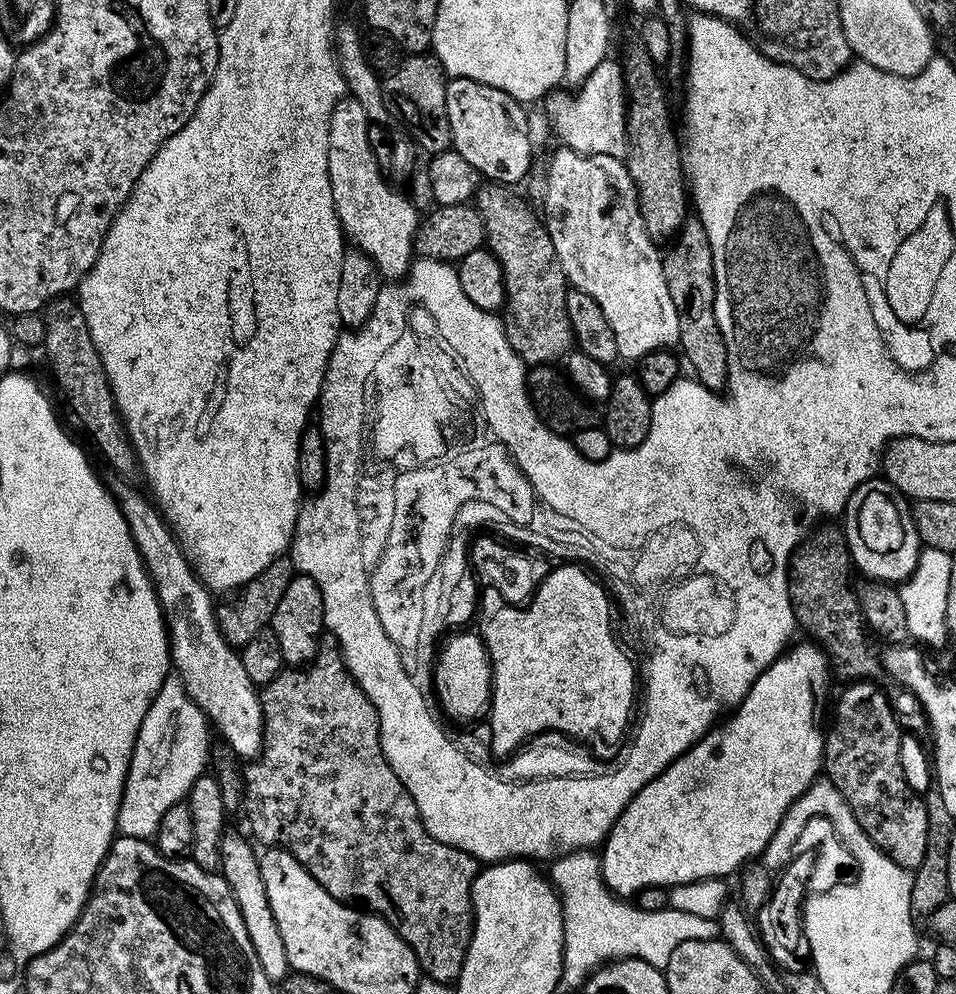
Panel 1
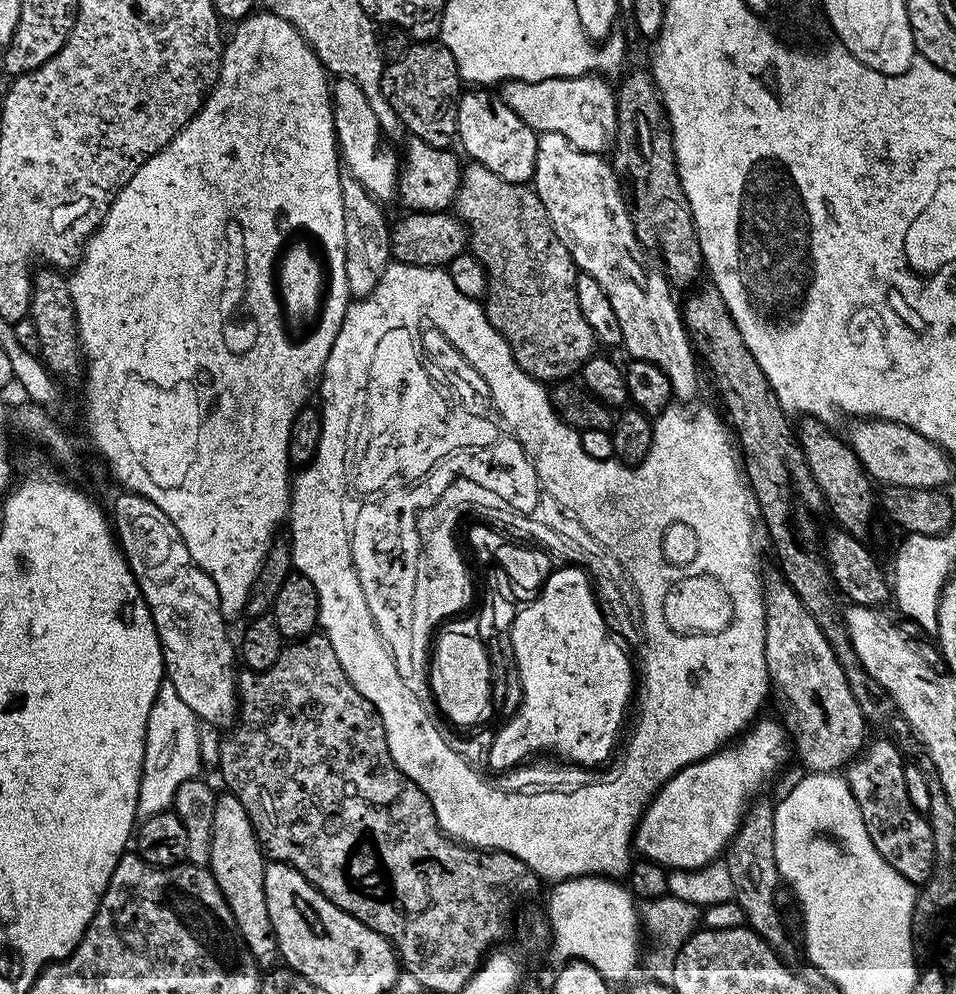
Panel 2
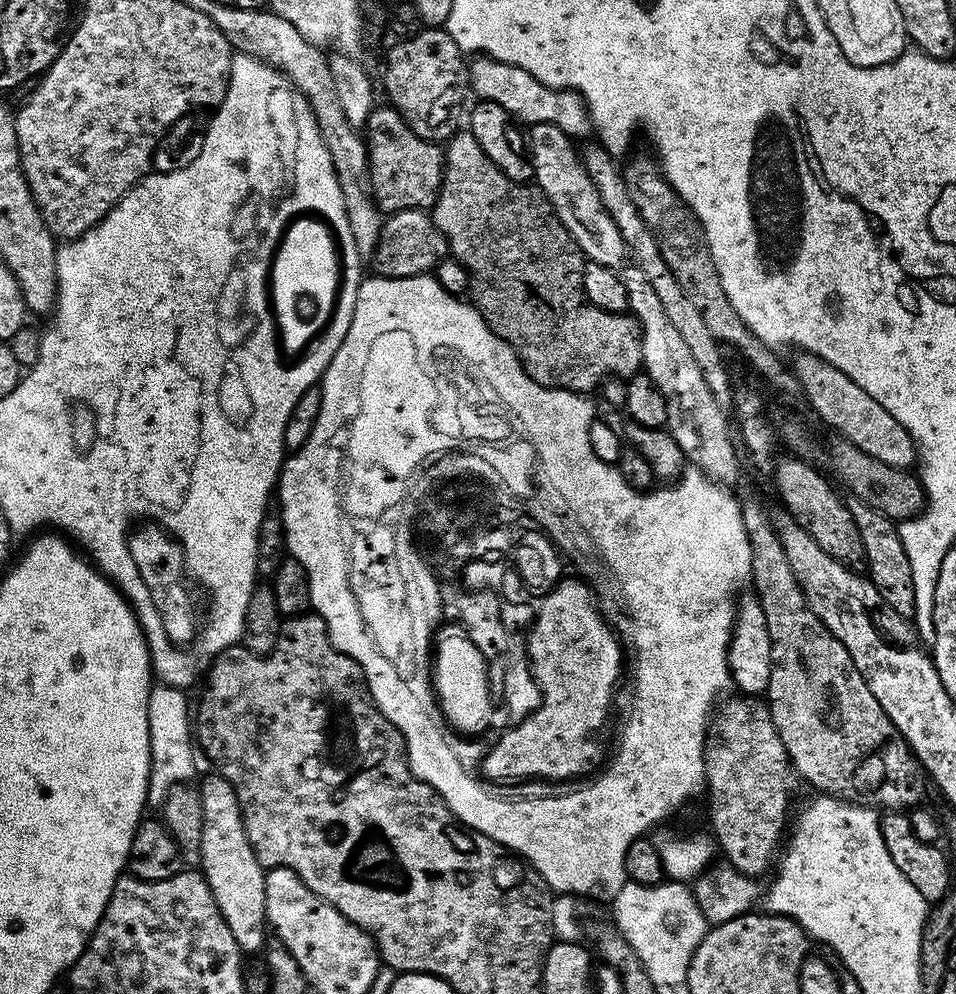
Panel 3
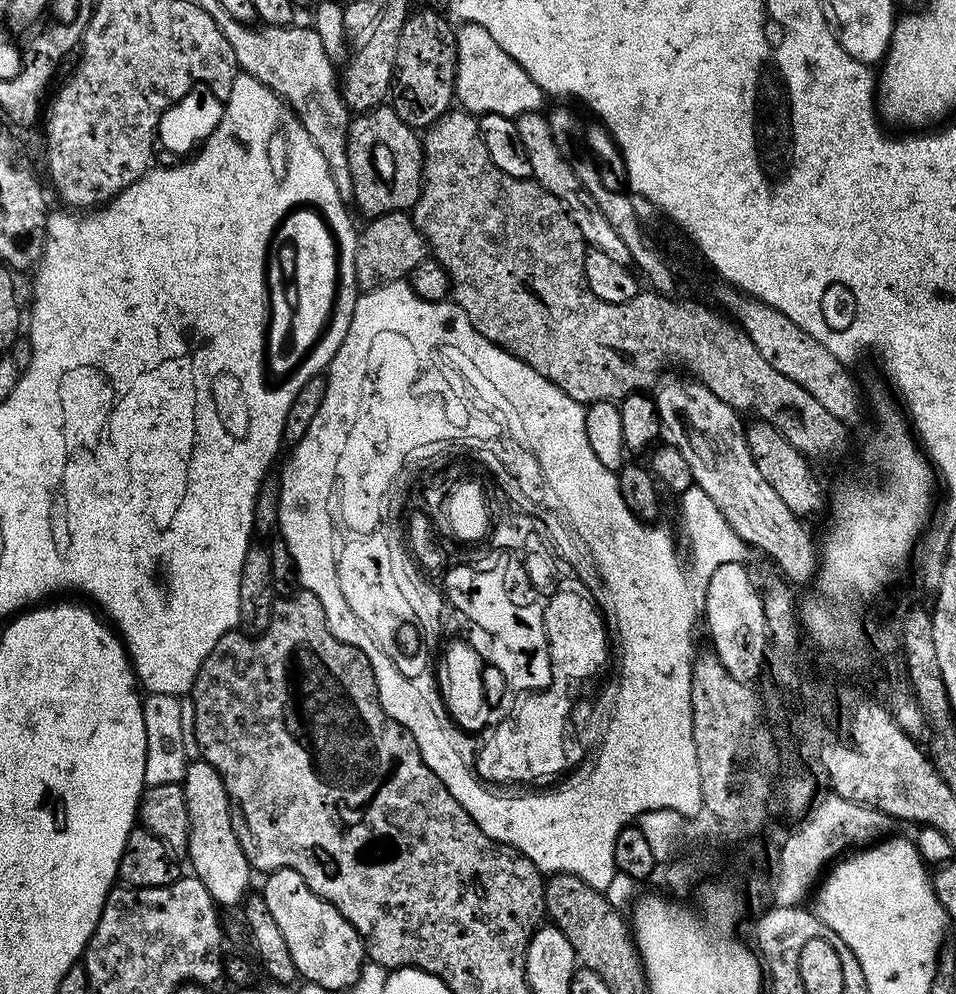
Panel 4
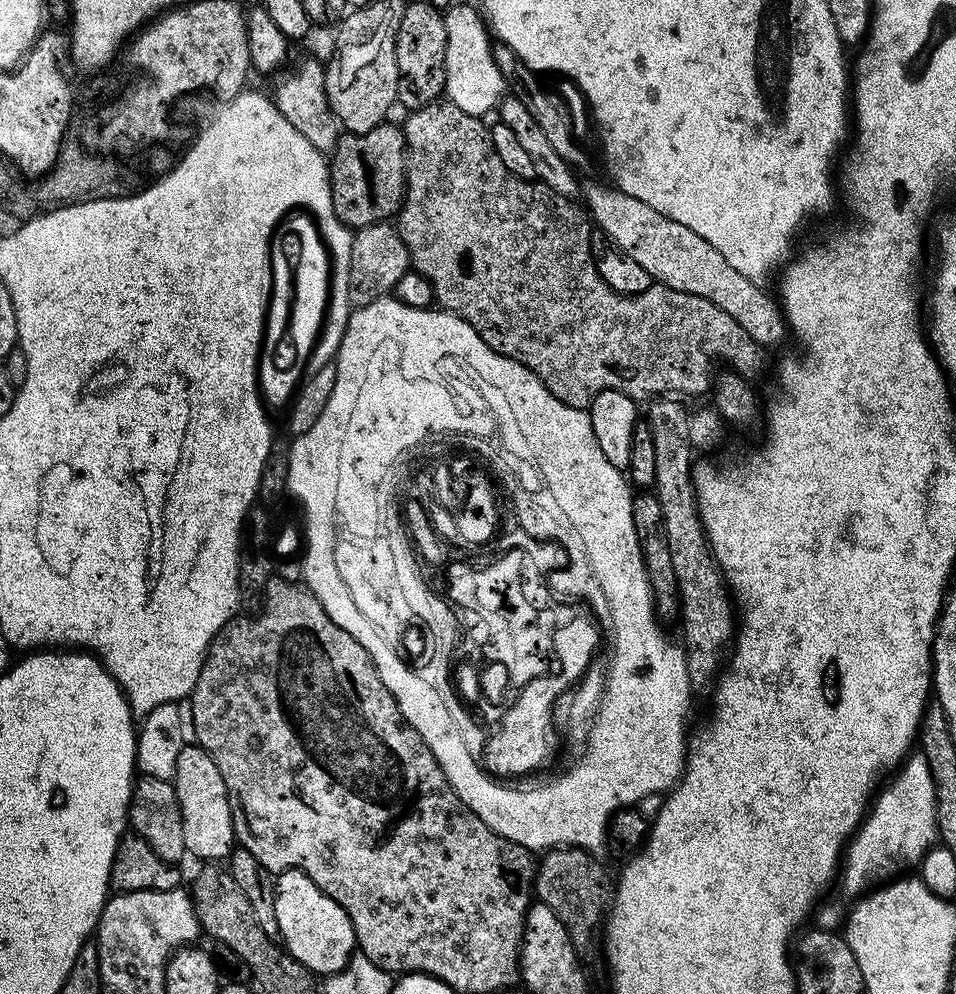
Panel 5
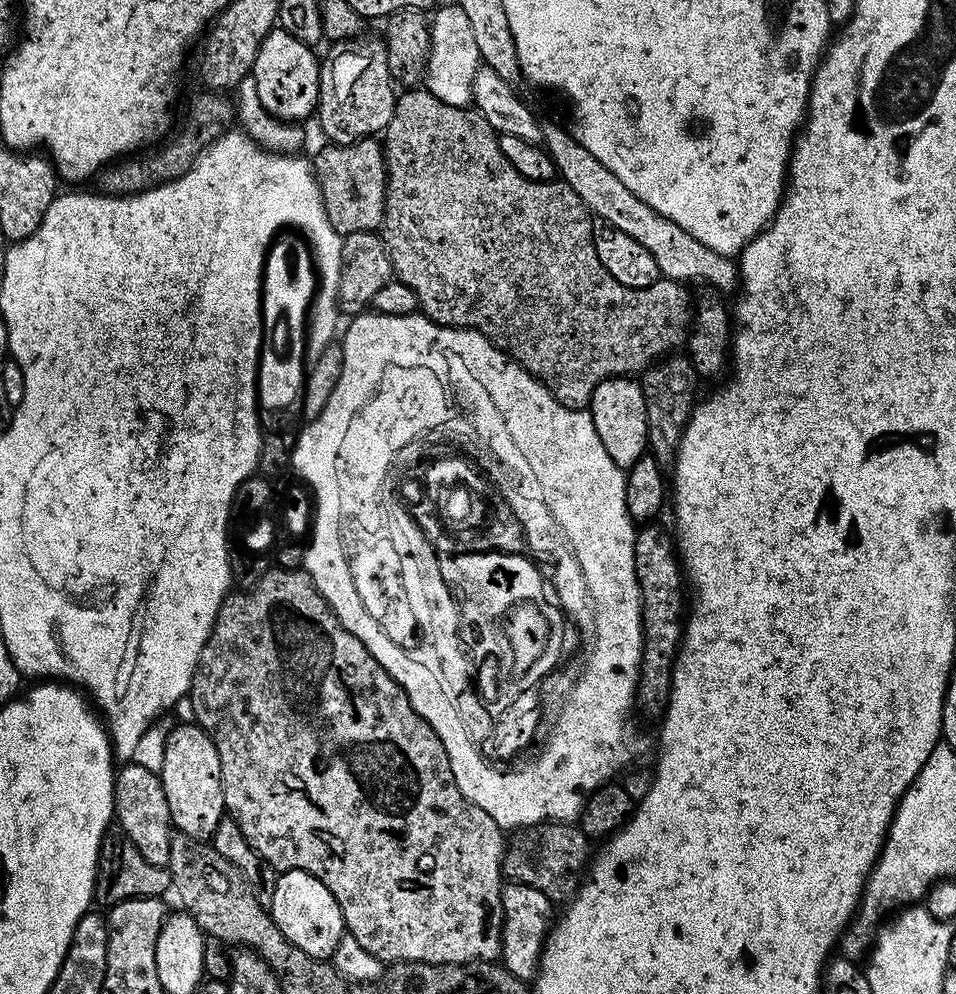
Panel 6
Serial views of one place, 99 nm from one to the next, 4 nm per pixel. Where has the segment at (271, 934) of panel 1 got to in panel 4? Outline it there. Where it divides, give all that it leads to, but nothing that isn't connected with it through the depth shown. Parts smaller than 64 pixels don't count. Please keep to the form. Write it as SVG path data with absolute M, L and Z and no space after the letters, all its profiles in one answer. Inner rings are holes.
M202 758L189 763L182 781L186 794L186 810L190 814L190 846L187 863L192 864L191 875L197 876L210 890L210 898L221 909L243 905L249 895L248 883L254 877L254 869L234 834L232 807L228 791L214 766Z

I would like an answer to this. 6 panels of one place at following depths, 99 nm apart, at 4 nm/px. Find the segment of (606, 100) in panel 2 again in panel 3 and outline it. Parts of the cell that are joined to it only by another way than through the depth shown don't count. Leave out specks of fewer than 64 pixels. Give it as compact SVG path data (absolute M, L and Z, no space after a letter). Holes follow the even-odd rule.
M480 54L473 60L476 61L471 61L470 64L470 88L471 91L477 92L480 100L489 100L502 106L502 110L506 110L528 126L553 123L571 138L593 131L592 121L588 118L588 107L584 105L584 99L572 89L546 86L526 70L501 60L494 60L490 56Z

